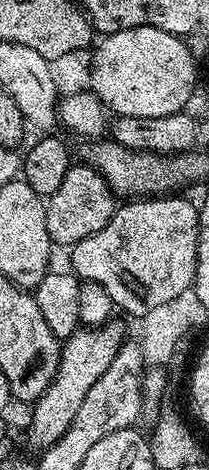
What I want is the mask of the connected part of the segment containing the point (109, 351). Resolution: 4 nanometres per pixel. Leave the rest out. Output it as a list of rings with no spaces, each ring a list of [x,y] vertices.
[[[112,317],[107,323],[100,327],[83,327],[80,330],[62,340],[59,352],[59,371],[53,377],[49,389],[41,398],[36,399],[31,411],[31,424],[27,427],[27,443],[36,447],[36,452],[42,453],[48,447],[52,447],[58,439],[73,425],[73,417],[77,417],[77,409],[81,409],[81,401],[85,401],[89,389],[105,369],[113,363],[113,357],[123,348],[128,338],[127,327],[119,320],[119,317]]]

